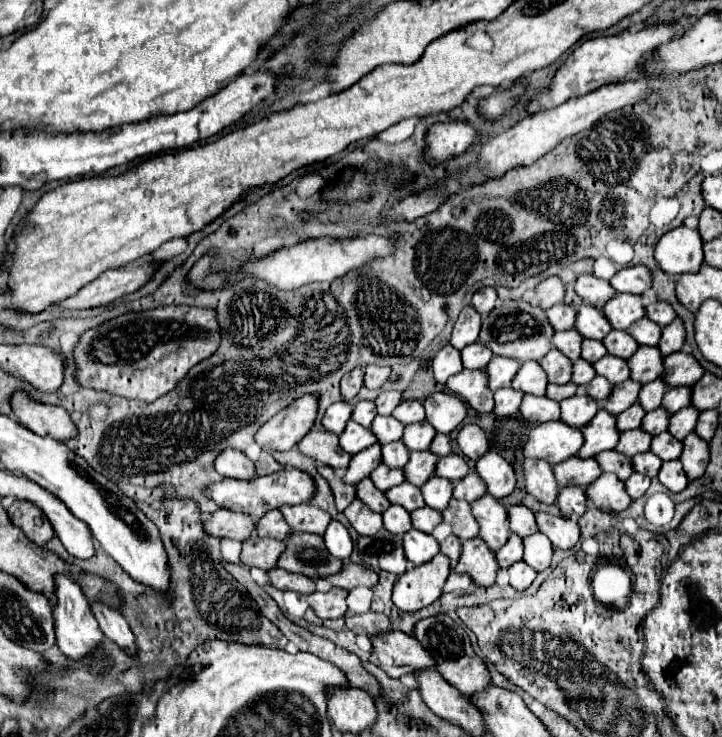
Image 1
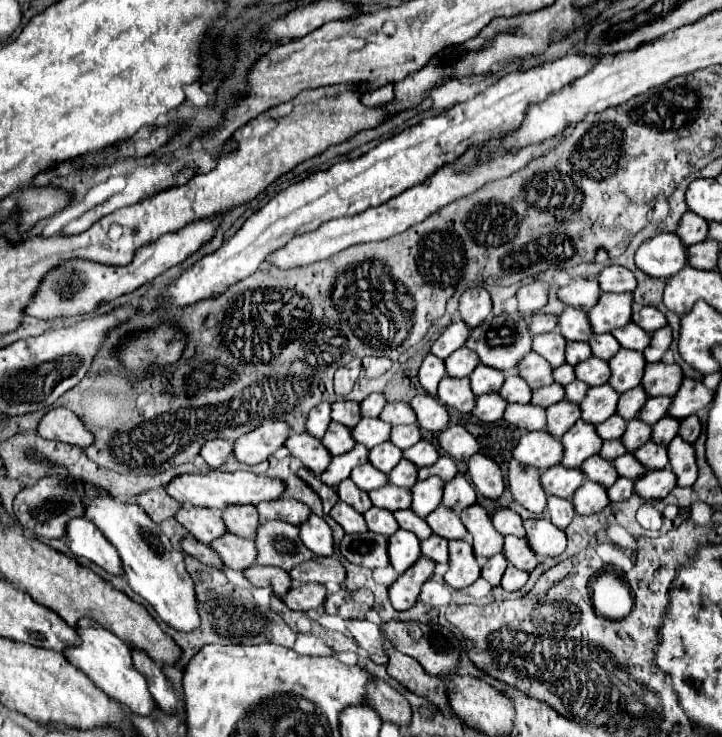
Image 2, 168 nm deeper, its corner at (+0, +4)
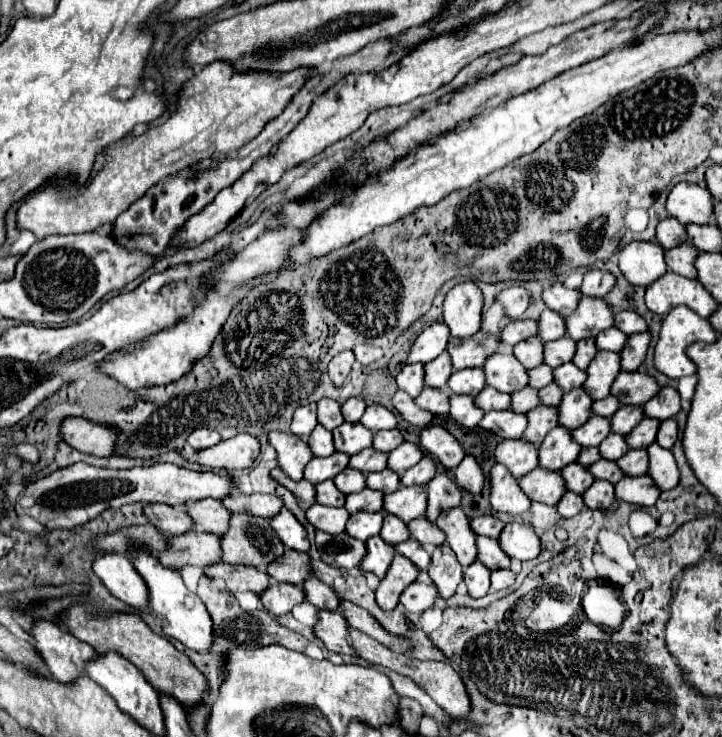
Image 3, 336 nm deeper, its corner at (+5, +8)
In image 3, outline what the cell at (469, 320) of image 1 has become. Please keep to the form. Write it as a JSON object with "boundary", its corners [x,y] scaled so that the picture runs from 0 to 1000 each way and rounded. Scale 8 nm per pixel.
{"boundary":[[[615,437],[598,440],[593,442],[573,464],[568,480],[565,480],[565,491],[584,491],[590,494],[593,488],[601,488],[609,478],[618,475],[620,461],[623,461],[623,445]]]}

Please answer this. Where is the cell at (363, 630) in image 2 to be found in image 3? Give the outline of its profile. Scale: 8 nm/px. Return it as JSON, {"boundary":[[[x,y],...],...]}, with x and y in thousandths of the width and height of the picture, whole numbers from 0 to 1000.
{"boundary":[[[446,828],[443,830],[443,844],[438,847],[435,858],[452,874],[454,882],[463,882],[468,887],[496,890],[490,877],[488,877],[488,868],[485,868],[482,841],[474,833],[457,830],[457,828]]]}

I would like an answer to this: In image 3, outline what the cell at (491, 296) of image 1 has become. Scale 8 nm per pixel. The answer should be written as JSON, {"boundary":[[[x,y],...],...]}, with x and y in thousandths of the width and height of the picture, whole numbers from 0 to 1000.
{"boundary":[[[657,383],[632,385],[615,407],[615,437],[629,459],[648,459],[665,448],[668,393]]]}

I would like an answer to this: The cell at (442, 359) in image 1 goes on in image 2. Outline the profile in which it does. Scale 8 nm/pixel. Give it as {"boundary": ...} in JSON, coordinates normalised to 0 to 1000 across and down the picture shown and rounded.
{"boundary":[[[591,480],[591,486],[586,488],[578,510],[580,510],[583,526],[594,537],[602,537],[605,535],[605,521],[616,510],[616,494],[614,494],[614,488],[605,486],[605,483],[600,483],[600,480]]]}

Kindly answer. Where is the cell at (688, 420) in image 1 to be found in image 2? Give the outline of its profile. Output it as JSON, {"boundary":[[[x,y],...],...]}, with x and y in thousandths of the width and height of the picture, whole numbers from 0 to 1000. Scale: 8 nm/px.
{"boundary":[[[921,564],[921,567],[916,567],[910,575],[904,575],[902,581],[904,581],[904,592],[902,592],[902,597],[904,597],[907,602],[924,605],[924,602],[938,592],[940,570],[932,570],[932,567]]]}

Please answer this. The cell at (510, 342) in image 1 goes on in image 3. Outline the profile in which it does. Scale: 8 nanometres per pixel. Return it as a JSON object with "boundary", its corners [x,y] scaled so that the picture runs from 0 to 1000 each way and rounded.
{"boundary":[[[662,448],[651,459],[626,459],[620,464],[620,478],[626,483],[629,502],[640,499],[668,499],[676,483],[687,480],[693,469],[693,453],[676,453]]]}

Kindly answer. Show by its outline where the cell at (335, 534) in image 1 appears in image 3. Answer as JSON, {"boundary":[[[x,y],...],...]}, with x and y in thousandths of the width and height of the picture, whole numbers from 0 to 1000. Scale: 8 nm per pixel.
{"boundary":[[[391,689],[388,697],[380,700],[374,708],[377,708],[382,727],[388,727],[388,733],[393,733],[393,738],[399,744],[413,746],[413,749],[429,746],[429,733],[427,733],[424,716],[413,708],[413,703],[399,689]]]}

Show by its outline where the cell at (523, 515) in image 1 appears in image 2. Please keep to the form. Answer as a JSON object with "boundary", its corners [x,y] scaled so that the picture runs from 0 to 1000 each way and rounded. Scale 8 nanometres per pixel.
{"boundary":[[[688,692],[680,706],[683,706],[683,714],[688,716],[688,722],[694,722],[697,727],[711,725],[711,727],[727,730],[724,706],[713,695],[708,695],[708,692]]]}

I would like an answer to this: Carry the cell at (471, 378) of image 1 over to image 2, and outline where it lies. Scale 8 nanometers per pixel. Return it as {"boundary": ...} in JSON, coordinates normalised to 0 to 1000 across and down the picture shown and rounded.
{"boundary":[[[616,510],[608,518],[608,532],[605,532],[605,543],[614,551],[625,551],[636,559],[652,559],[658,551],[658,535],[650,526],[650,516],[647,513],[622,513]]]}

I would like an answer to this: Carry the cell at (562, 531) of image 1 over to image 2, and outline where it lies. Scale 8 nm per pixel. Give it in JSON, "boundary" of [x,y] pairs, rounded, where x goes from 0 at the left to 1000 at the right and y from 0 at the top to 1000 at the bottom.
{"boundary":[[[735,703],[735,706],[727,706],[724,711],[730,722],[727,730],[733,733],[733,744],[738,744],[741,754],[774,754],[783,746],[785,741],[783,722],[766,714],[760,706]]]}

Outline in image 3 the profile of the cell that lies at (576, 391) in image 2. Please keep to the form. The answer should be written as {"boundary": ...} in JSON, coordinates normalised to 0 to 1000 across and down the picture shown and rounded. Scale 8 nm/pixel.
{"boundary":[[[765,518],[765,521],[759,521],[756,526],[748,529],[748,545],[751,545],[751,548],[759,548],[759,551],[770,551],[770,548],[776,548],[778,535],[781,535],[778,526]]]}

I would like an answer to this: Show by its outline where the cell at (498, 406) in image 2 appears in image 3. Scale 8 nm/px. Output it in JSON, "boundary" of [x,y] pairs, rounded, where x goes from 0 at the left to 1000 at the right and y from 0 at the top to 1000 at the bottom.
{"boundary":[[[626,537],[623,564],[645,581],[659,581],[670,567],[670,556],[659,551],[657,537]]]}

